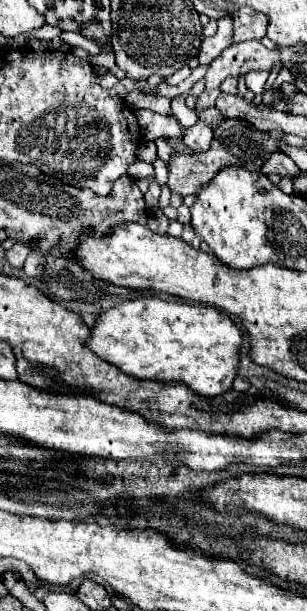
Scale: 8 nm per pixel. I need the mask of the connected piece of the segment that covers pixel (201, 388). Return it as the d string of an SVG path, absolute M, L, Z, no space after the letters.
M142 297L102 313L90 333L88 347L136 379L178 381L202 397L218 397L232 389L240 369L242 341L238 325L214 307Z

